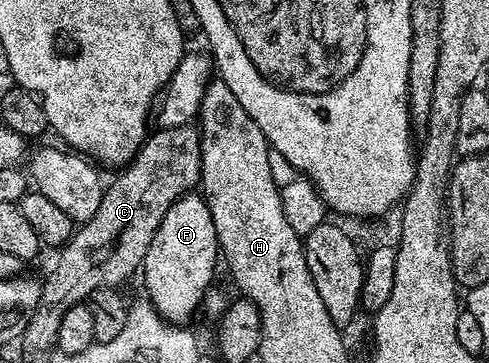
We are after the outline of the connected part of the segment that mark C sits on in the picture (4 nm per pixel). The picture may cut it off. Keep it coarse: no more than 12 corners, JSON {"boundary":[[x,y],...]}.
{"boundary":[[200,132],[149,133],[59,265],[108,262],[118,288],[162,216],[200,186]]}

